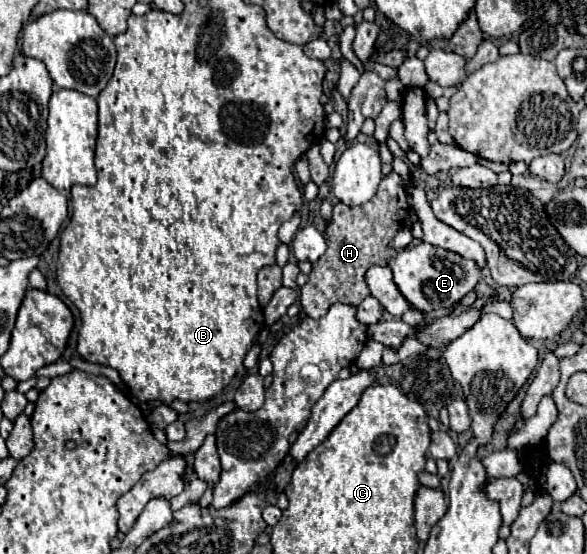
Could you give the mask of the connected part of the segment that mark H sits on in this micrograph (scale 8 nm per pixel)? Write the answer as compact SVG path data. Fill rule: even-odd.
M395 171L381 179L379 191L369 203L361 207L347 207L343 203L337 203L323 233L327 241L327 251L312 264L309 283L301 287L299 301L303 311L309 317L319 319L337 301L359 305L369 295L369 287L365 283L367 269L373 265L385 267L397 255L397 251L391 247L391 241L395 233L401 229L407 213L409 203L405 195L405 185Z

